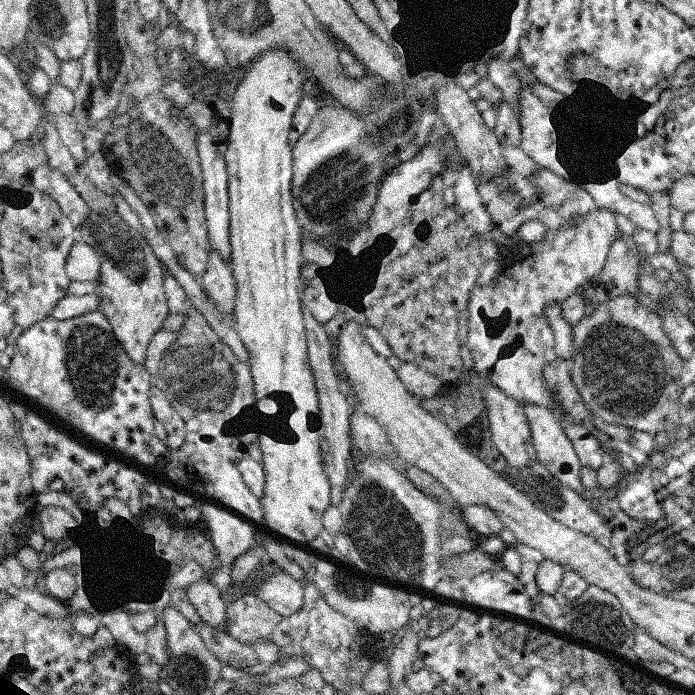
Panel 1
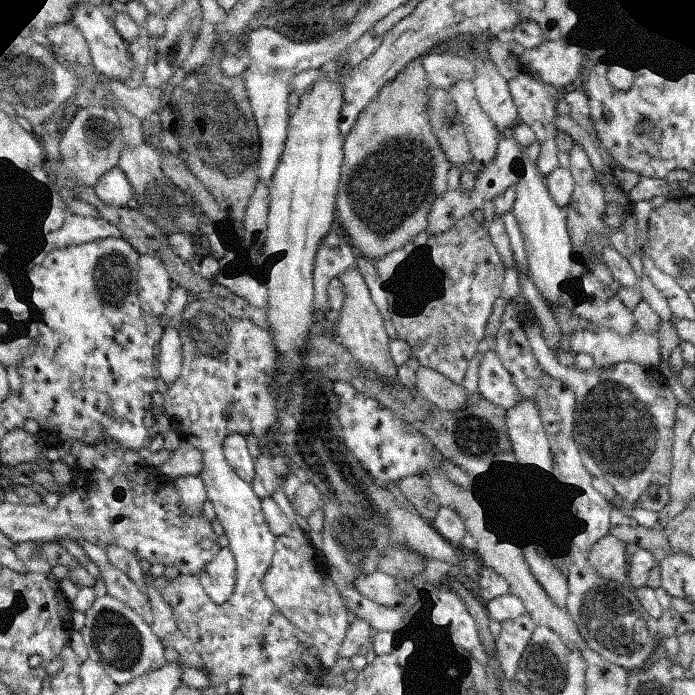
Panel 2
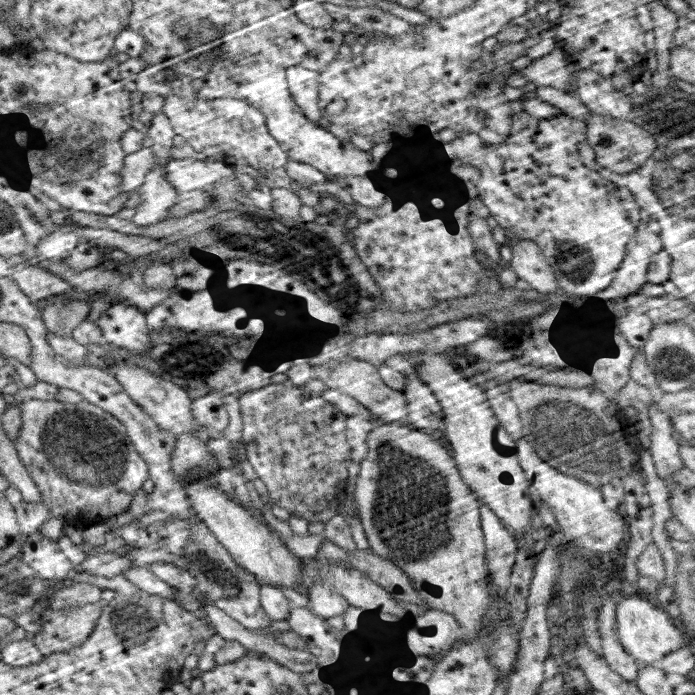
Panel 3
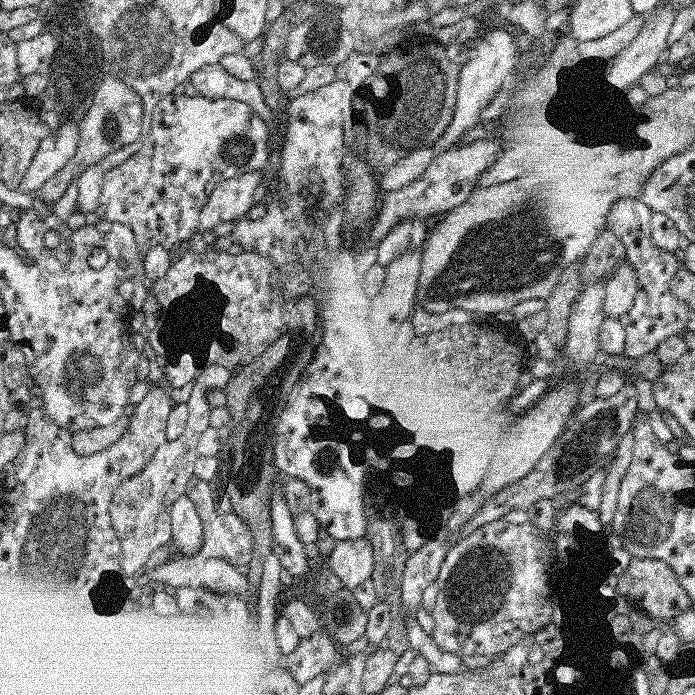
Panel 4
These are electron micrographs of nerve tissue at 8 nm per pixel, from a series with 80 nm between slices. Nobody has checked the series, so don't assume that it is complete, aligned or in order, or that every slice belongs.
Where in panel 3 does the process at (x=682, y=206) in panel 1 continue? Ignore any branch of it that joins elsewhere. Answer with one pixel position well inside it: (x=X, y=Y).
(x=63, y=629)

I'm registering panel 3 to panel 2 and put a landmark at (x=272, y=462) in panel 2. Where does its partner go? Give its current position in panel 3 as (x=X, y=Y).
(x=336, y=211)

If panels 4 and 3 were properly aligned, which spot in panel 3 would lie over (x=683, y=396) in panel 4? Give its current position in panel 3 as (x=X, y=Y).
(x=247, y=670)

